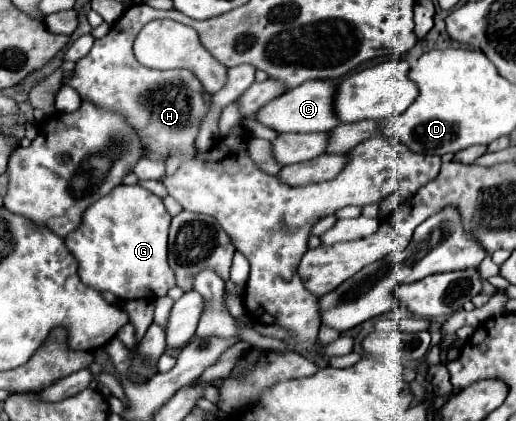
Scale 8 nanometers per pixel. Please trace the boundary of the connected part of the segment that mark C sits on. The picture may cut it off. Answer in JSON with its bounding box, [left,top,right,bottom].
[256,81,338,133]

